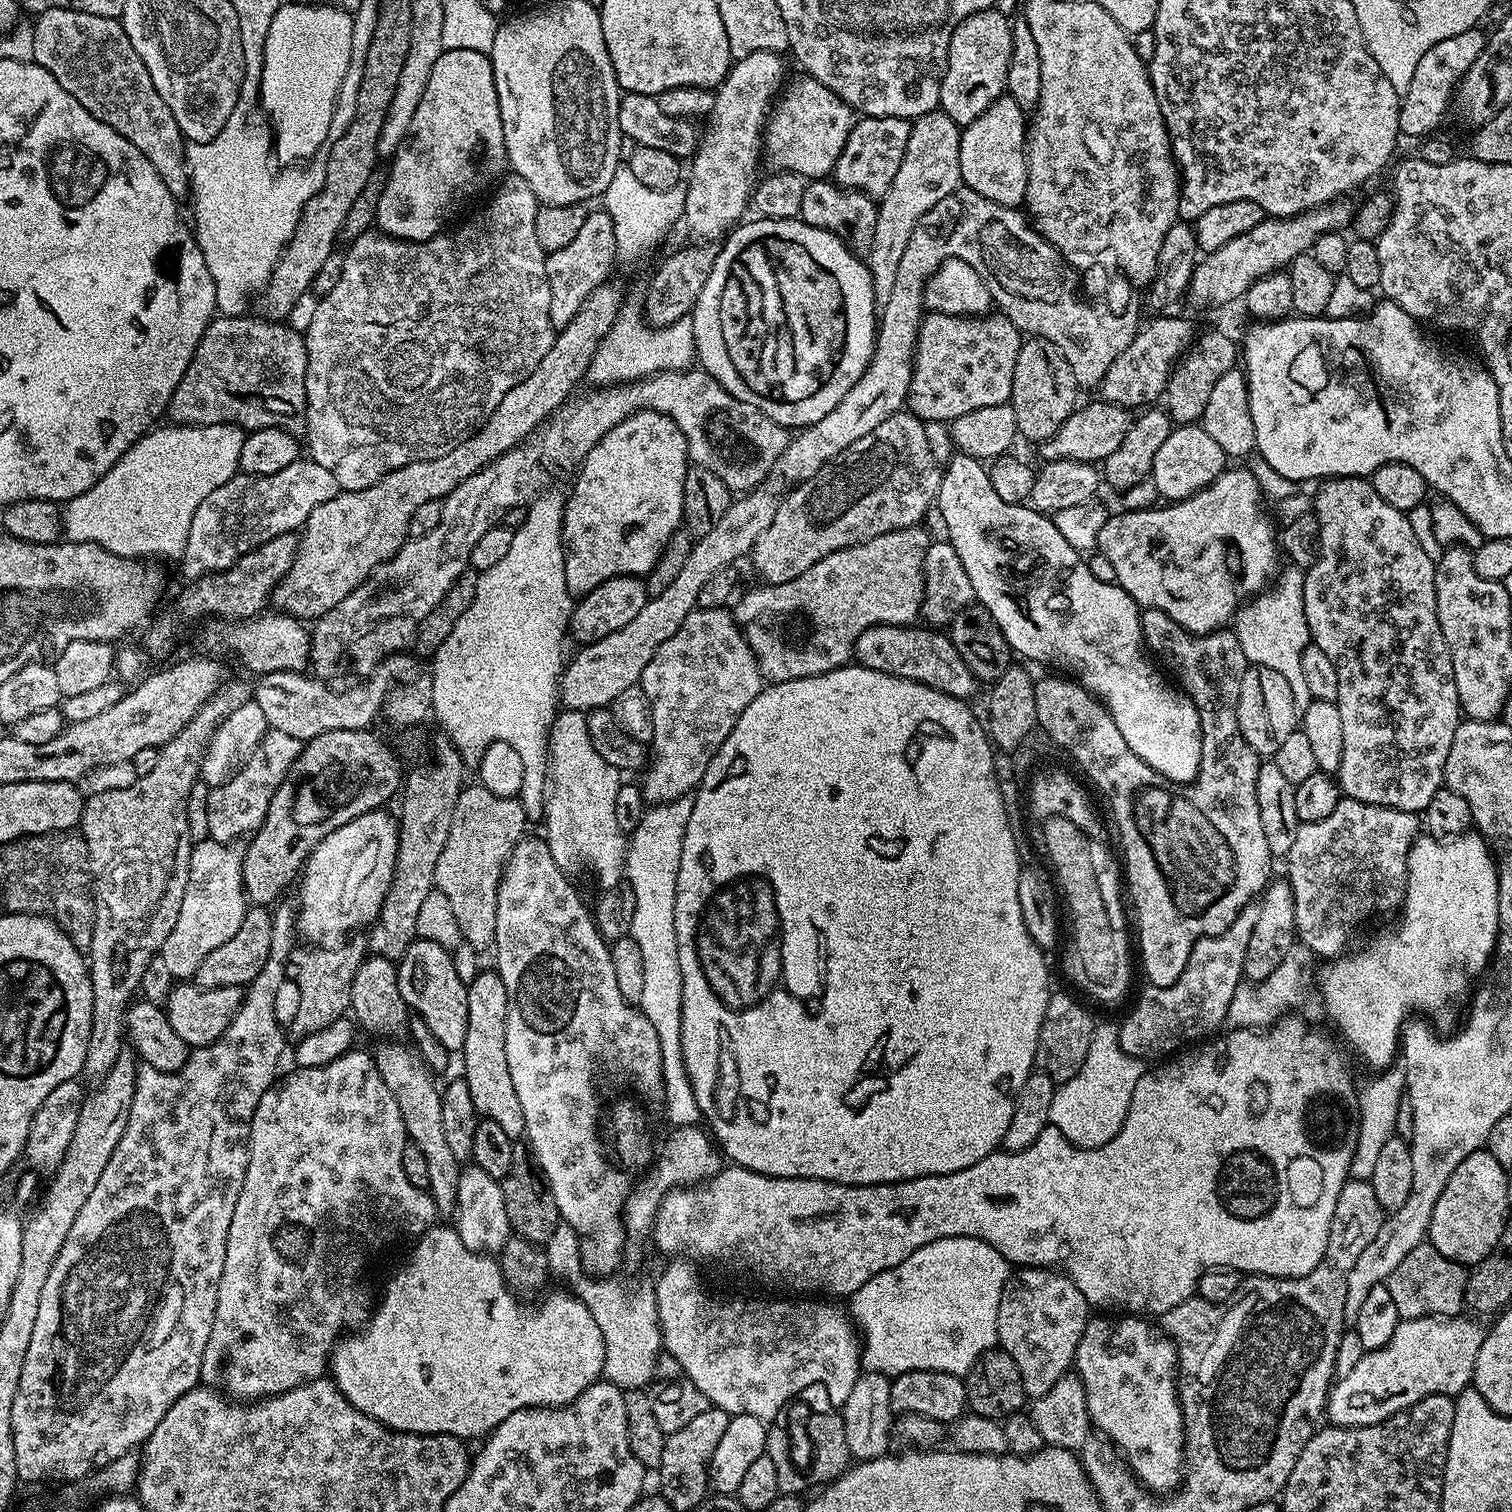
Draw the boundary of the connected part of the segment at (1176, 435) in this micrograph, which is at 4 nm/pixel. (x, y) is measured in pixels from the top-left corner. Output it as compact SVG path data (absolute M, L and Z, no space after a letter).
M1199 423L1195 424L1181 424L1179 426L1173 427L1172 433L1170 434L1170 438L1166 438L1166 442L1162 442L1162 447L1158 450L1158 454L1154 457L1154 466L1152 467L1152 475L1151 479L1154 482L1154 486L1156 487L1157 493L1162 497L1165 496L1165 501L1175 502L1178 500L1185 500L1186 498L1190 498L1194 494L1198 494L1203 490L1203 488L1208 488L1210 486L1210 482L1214 482L1218 479L1223 472L1226 470L1226 457L1224 451L1222 450L1222 446L1218 446L1218 442L1214 442L1214 438L1210 438L1210 434L1206 434L1206 430Z

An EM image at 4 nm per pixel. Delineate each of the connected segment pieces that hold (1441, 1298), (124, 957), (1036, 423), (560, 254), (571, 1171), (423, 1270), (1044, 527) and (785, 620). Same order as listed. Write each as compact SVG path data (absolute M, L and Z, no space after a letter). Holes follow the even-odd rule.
M1425 1242L1414 1246L1414 1250L1410 1250L1410 1254L1406 1254L1404 1261L1391 1272L1386 1283L1390 1294L1394 1297L1394 1306L1398 1309L1401 1320L1413 1320L1423 1316L1459 1316L1466 1308L1464 1295L1466 1294L1468 1273L1469 1269L1465 1265L1438 1254L1438 1250L1434 1250L1432 1244Z
M225 679L219 690L196 711L194 718L190 718L188 725L159 749L158 762L151 768L150 774L137 776L134 786L126 786L126 790L102 790L91 793L85 799L78 832L88 847L88 871L96 901L94 938L86 952L92 978L92 1021L86 1062L80 1071L85 1081L99 1082L110 1074L110 1066L114 1066L122 1051L120 1043L125 1043L126 1015L133 998L141 991L140 982L147 963L164 947L166 938L170 938L170 930L174 930L174 922L178 922L194 843L190 838L190 826L186 823L186 802L190 802L190 790L194 790L200 780L200 762L204 759L204 751L208 749L221 720L234 714L238 706L253 699L253 696L251 683Z
M1041 336L1025 339L1018 350L1018 362L1014 362L1014 386L1010 401L1014 416L1018 418L1018 433L1028 440L1043 442L1058 433L1063 423L1078 407L1078 385L1070 362L1054 342Z
M603 210L589 211L586 223L578 230L567 246L562 250L554 250L546 256L546 278L550 282L550 322L552 327L559 330L565 328L578 314L578 310L586 298L598 286L609 279L612 263L617 263L616 239L614 238L614 222L610 214Z
M529 835L527 838L521 838L518 843L512 848L512 852L509 854L508 859L504 866L504 873L500 875L500 885L498 886L498 926L496 927L496 943L494 945L494 953L496 952L496 964L494 964L495 971L500 973L502 983L506 985L506 998L508 999L508 1009L506 1010L506 1066L510 1066L510 1078L514 1081L514 1090L518 1093L518 1103L522 1106L522 1114L526 1118L526 1126L524 1127L524 1136L527 1143L530 1145L532 1153L536 1156L536 1161L540 1167L540 1171L544 1173L544 1177L548 1180L550 1190L554 1194L554 1202L558 1206L560 1211L561 1221L565 1224L571 1225L580 1236L580 1253L584 1259L585 1269L592 1274L612 1274L617 1271L616 1268L619 1264L622 1264L622 1257L625 1255L625 1228L624 1228L624 1203L626 1202L633 1187L633 1181L628 1181L629 1173L624 1170L620 1172L600 1172L600 1128L602 1132L602 1122L600 1126L600 1096L596 1093L596 1075L600 1071L613 1072L616 1076L621 1076L624 1080L629 1080L638 1091L639 1095L644 1096L656 1096L659 1097L664 1091L664 1079L662 1078L662 1046L658 1043L658 1034L654 1030L654 1026L650 1026L650 1018L646 1018L646 1014L641 1012L639 1007L635 1004L631 1004L626 998L622 998L622 990L618 990L618 981L614 975L614 962L612 961L612 949L609 941L605 940L601 936L600 932L596 928L596 922L593 913L584 905L582 897L576 893L576 888L571 884L569 873L564 872L559 868L558 863L554 860L554 855L550 852L550 846L547 844L544 838Z
M433 1226L420 1235L415 1241L412 1253L408 1261L392 1276L392 1281L384 1288L384 1297L379 1297L374 1311L369 1315L368 1323L363 1330L355 1334L343 1337L333 1348L330 1357L330 1376L335 1380L336 1388L346 1397L354 1407L362 1410L370 1418L374 1418L387 1428L393 1428L395 1432L413 1432L419 1436L459 1436L465 1442L472 1442L475 1436L487 1437L510 1414L514 1414L523 1408L561 1408L582 1390L589 1388L591 1384L601 1379L604 1371L604 1343L602 1342L602 1330L598 1330L598 1322L594 1322L594 1314L586 1310L586 1306L578 1297L567 1290L552 1292L537 1308L531 1308L528 1304L519 1304L517 1293L509 1288L500 1273L499 1259L482 1252L471 1252L464 1247L464 1243L458 1238L455 1227L440 1228ZM576 1348L588 1348L581 1356L572 1356Z
M956 454L956 457L949 464L946 464L943 469L940 477L940 489L936 495L935 503L935 507L940 508L940 516L944 519L944 528L948 531L946 539L949 544L954 546L954 550L958 550L958 558L962 558L962 566L966 566L966 575L970 578L973 597L983 608L990 610L994 622L1002 630L1002 634L1006 638L1008 647L1012 649L1017 657L1024 660L1037 660L1047 664L1061 673L1067 674L1076 683L1082 685L1086 691L1092 693L1106 709L1113 728L1118 730L1118 734L1122 734L1126 746L1132 751L1132 755L1137 761L1140 759L1146 767L1153 768L1156 772L1161 772L1161 774L1156 774L1163 777L1165 781L1173 780L1168 781L1173 785L1183 786L1192 783L1200 772L1200 759L1202 758L1202 734L1200 733L1200 719L1198 718L1196 701L1181 691L1179 687L1173 686L1171 688L1164 681L1165 673L1150 659L1144 645L1144 636L1140 633L1141 609L1132 601L1132 596L1126 594L1126 590L1120 588L1119 584L1102 582L1094 578L1088 569L1087 559L1078 550L1074 550L1074 546L1070 546L1070 542L1066 542L1066 538L1062 538L1062 530L1058 530L1058 526L1052 521L1051 515L1038 512L1027 503L1011 504L1010 502L1002 502L1002 498L998 498L998 493L995 492L994 486L990 482L988 473L989 469L981 461L975 460L973 456Z
M924 526L894 530L890 534L870 538L865 544L855 544L846 550L838 550L834 554L822 558L822 562L810 566L810 570L806 570L806 574L798 574L798 578L794 578L790 582L759 586L760 588L754 589L753 592L745 591L734 605L734 615L737 624L744 629L744 637L747 638L749 646L754 650L756 661L765 681L777 684L778 682L790 682L794 678L810 678L811 676L821 676L830 670L838 670L845 667L853 659L858 636L870 626L878 626L879 624L915 625L921 619L920 604L924 601L924 559L929 543L930 537L928 537L928 532Z

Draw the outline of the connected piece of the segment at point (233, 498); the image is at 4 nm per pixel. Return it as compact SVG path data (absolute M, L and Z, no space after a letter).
M311 458L290 462L278 474L232 476L230 482L218 486L218 490L204 499L198 510L194 510L194 518L190 518L190 534L182 557L185 581L200 580L211 572L224 572L240 556L278 538L278 534L303 529L315 508L322 506L322 502L330 502L341 491L338 482L334 482L334 474Z

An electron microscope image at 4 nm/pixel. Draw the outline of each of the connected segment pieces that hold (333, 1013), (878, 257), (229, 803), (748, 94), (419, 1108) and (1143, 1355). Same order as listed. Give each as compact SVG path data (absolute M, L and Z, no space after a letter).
M352 934L331 946L312 946L309 949L301 954L300 965L296 968L296 992L300 997L292 1016L292 1032L290 1028L293 1041L301 1040L314 1030L322 1030L322 1026L330 1026L330 1022L345 1019L352 1007L350 986L354 974L369 955L368 938L364 934Z
M942 111L927 112L925 116L917 116L912 121L910 142L906 142L906 154L902 154L902 166L898 166L898 174L894 174L894 182L890 182L890 190L879 201L878 222L874 226L874 246L869 250L866 263L872 275L874 298L877 305L890 302L890 294L894 291L894 281L898 275L898 265L902 262L902 253L906 251L906 242L910 242L910 234L914 234L914 226L946 194L961 187L960 149L961 125L954 122Z
M269 728L262 742L258 742L248 760L234 774L234 778L230 778L222 787L209 791L206 802L210 821L209 837L220 844L231 844L239 841L239 836L248 838L255 834L266 818L270 798L299 758L301 747L302 742L298 738L290 738L290 734L282 734L282 730Z
M779 52L746 54L746 58L733 63L723 84L715 89L714 110L706 118L708 129L706 127L703 129L700 146L696 149L695 156L690 160L692 177L689 180L687 177L686 180L686 202L684 203L682 224L683 227L688 227L693 241L719 241L741 219L739 216L744 211L749 211L752 190L758 183L756 171L760 166L762 167L762 141L766 121L769 119L770 109L773 107L778 93L786 84L784 59L785 57Z
M380 1042L374 1051L376 1069L382 1074L382 1082L386 1082L386 1090L394 1094L394 1102L398 1102L398 1110L402 1113L402 1122L408 1131L411 1144L418 1146L426 1157L426 1167L430 1173L427 1191L431 1192L436 1203L437 1213L441 1217L451 1217L456 1210L458 1198L458 1182L462 1171L461 1161L454 1158L450 1146L446 1142L442 1127L441 1089L436 1088L433 1073L420 1059L419 1055L407 1043Z
M1124 1314L1121 1320L1096 1315L1082 1330L1074 1361L1075 1375L1086 1390L1091 1427L1119 1449L1143 1487L1153 1494L1171 1494L1180 1487L1185 1467L1176 1343L1139 1315Z

